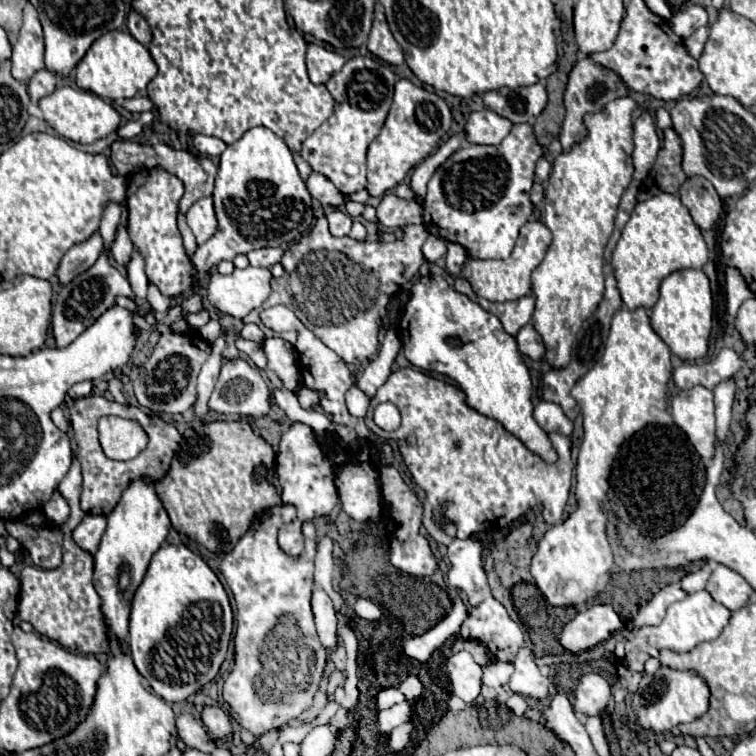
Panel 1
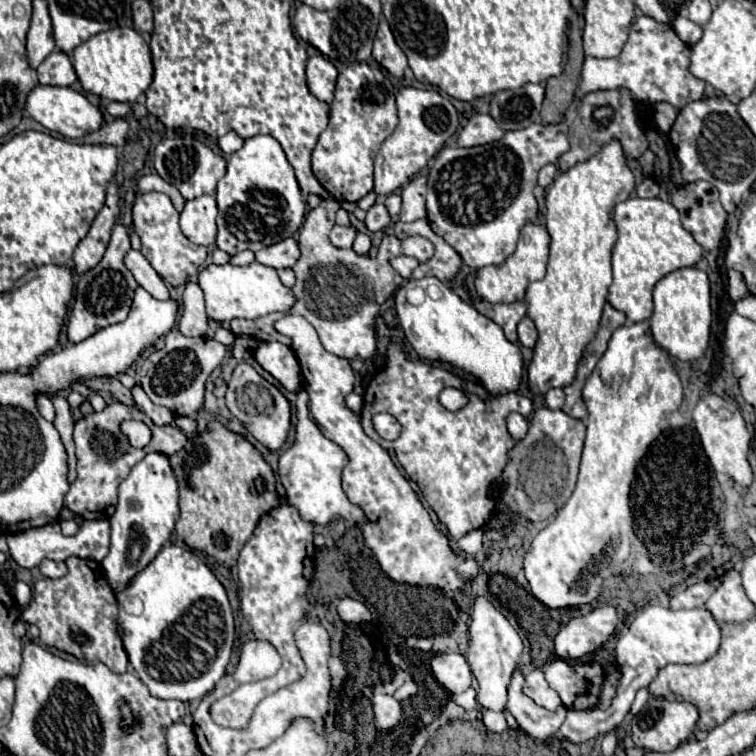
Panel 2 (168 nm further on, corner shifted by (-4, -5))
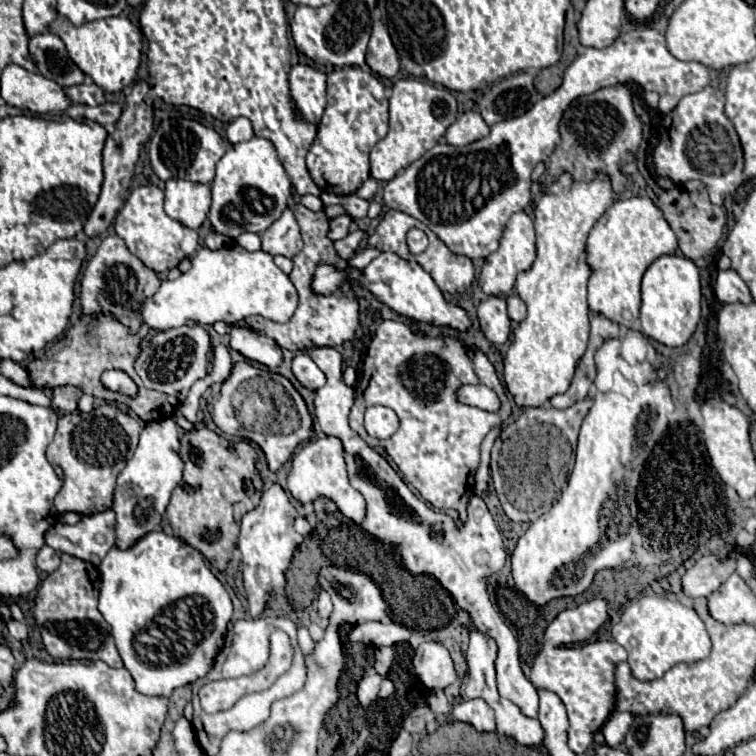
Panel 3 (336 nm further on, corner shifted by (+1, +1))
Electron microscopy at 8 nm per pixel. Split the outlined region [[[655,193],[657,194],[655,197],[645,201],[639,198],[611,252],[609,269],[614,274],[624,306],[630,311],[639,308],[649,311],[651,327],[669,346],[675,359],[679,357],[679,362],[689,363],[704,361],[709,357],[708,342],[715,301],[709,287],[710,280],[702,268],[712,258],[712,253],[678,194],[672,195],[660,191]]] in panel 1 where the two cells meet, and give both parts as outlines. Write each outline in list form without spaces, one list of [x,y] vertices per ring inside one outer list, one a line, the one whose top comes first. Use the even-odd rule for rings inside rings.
[[[660,191],[655,193],[657,194],[655,197],[645,199],[645,201],[643,198],[639,198],[629,220],[620,233],[620,237],[618,237],[617,243],[614,245],[613,252],[611,252],[609,269],[616,279],[621,300],[630,311],[639,308],[651,310],[659,300],[659,285],[667,275],[681,269],[702,269],[712,258],[712,253],[704,241],[702,232],[693,223],[693,218],[687,207],[681,203],[678,194],[672,195]]]
[[[681,269],[667,275],[659,285],[659,300],[650,314],[651,327],[679,362],[699,362],[709,357],[708,342],[712,327],[714,300],[709,278],[702,269]]]

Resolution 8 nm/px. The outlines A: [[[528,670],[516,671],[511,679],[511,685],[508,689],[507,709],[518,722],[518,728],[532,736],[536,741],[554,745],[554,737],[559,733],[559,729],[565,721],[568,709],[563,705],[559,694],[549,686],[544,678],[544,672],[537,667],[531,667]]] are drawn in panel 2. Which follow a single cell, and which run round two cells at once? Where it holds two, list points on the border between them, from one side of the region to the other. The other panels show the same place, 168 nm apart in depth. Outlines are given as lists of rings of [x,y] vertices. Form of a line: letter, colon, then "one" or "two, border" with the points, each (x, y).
A: two, border (524, 672), (521, 690), (528, 697), (538, 705), (550, 710), (562, 705)

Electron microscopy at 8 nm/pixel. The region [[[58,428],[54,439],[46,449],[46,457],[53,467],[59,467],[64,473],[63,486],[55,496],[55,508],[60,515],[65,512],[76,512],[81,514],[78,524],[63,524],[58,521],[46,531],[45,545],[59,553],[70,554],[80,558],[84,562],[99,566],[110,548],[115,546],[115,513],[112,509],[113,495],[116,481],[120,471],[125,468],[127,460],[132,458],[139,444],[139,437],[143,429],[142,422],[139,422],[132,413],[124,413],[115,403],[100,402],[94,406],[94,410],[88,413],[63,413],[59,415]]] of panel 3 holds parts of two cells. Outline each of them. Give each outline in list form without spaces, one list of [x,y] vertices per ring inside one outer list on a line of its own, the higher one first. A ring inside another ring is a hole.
[[[100,402],[94,406],[94,410],[88,413],[60,414],[57,424],[54,439],[46,449],[48,461],[53,467],[61,468],[64,473],[63,486],[55,496],[56,511],[60,515],[65,512],[91,515],[112,509],[118,474],[125,468],[127,460],[134,455],[143,429],[142,422],[139,422],[134,414],[122,412],[115,403]]]
[[[108,509],[98,514],[82,515],[81,519],[78,524],[72,526],[60,521],[51,526],[45,534],[45,545],[51,546],[59,553],[70,554],[97,567],[110,548],[116,544],[115,513],[113,509]]]

